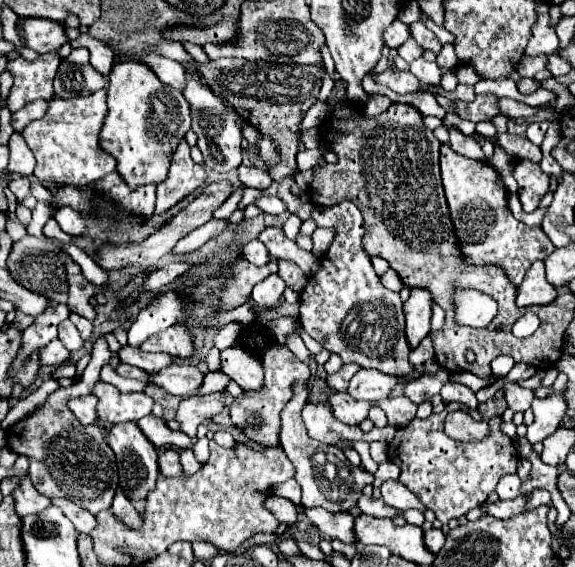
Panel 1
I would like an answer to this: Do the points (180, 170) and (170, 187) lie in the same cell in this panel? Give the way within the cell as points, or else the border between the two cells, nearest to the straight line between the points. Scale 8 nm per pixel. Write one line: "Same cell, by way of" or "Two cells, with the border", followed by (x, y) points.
Same cell, by way of (175, 179)

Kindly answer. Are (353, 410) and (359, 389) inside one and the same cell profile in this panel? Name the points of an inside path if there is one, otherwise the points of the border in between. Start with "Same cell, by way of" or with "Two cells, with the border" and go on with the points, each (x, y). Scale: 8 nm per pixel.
Two cells, with the border (347, 392), (348, 395), (350, 395), (350, 397), (353, 397), (355, 400), (377, 402)

